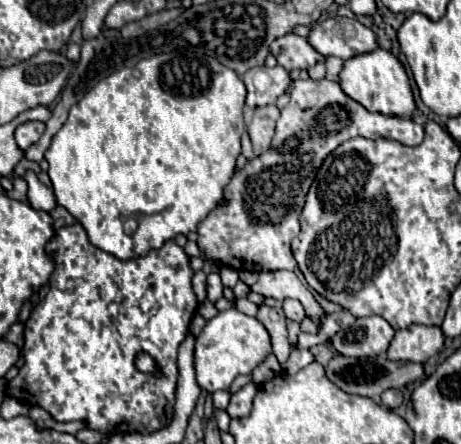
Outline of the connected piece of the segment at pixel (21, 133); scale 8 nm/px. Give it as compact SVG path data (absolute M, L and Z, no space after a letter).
M26 122L16 128L16 144L20 150L26 150L32 146L42 134L44 134L44 122Z

